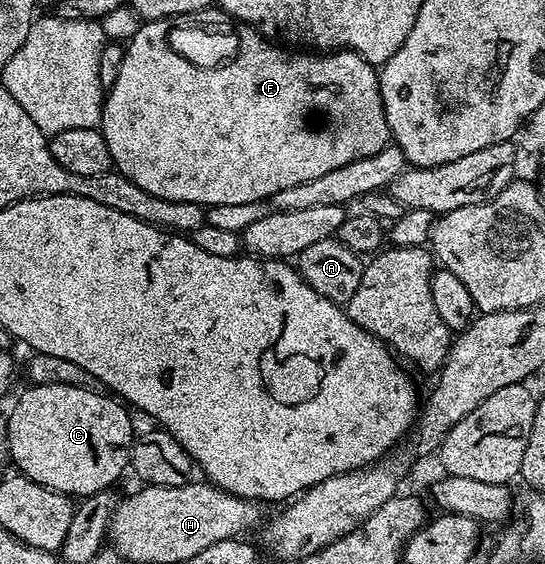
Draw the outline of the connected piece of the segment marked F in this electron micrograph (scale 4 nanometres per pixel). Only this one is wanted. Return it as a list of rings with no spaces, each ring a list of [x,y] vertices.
[[[148,20],[139,23],[138,33],[125,45],[124,62],[120,62],[120,74],[116,74],[116,82],[105,93],[102,102],[102,122],[100,131],[104,142],[108,142],[110,163],[122,175],[127,176],[140,190],[148,190],[156,198],[164,198],[172,202],[192,202],[209,206],[235,202],[269,201],[280,190],[288,186],[297,186],[300,182],[308,182],[312,178],[321,178],[328,170],[336,170],[336,166],[348,166],[348,162],[356,162],[360,158],[368,158],[391,143],[390,127],[384,114],[382,95],[380,94],[380,72],[375,65],[369,64],[360,54],[349,50],[334,50],[329,54],[315,54],[310,50],[291,50],[279,46],[266,37],[261,36],[255,28],[245,26],[237,29],[238,52],[224,64],[216,68],[201,68],[193,65],[170,49],[167,36],[171,25],[164,20]]]

